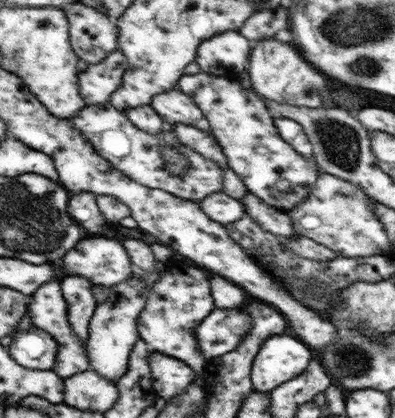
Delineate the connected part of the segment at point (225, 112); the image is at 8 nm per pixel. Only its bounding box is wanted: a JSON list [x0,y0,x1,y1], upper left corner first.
[177,72,321,211]

